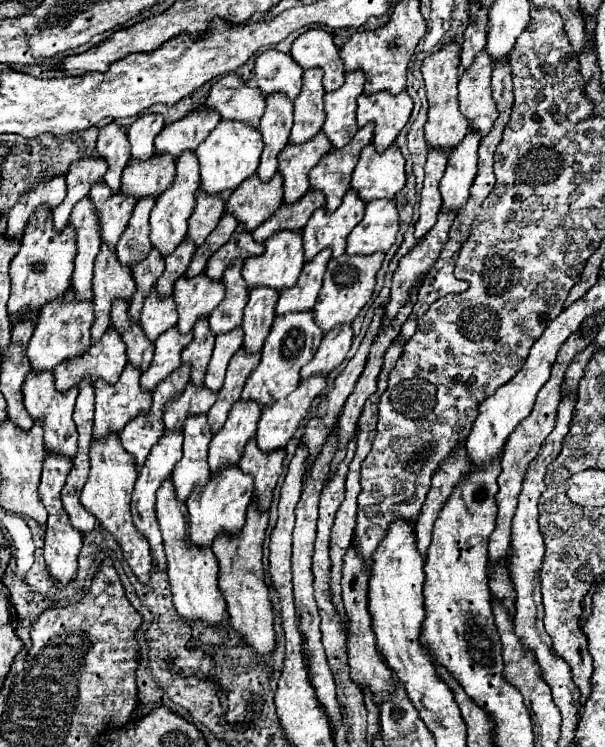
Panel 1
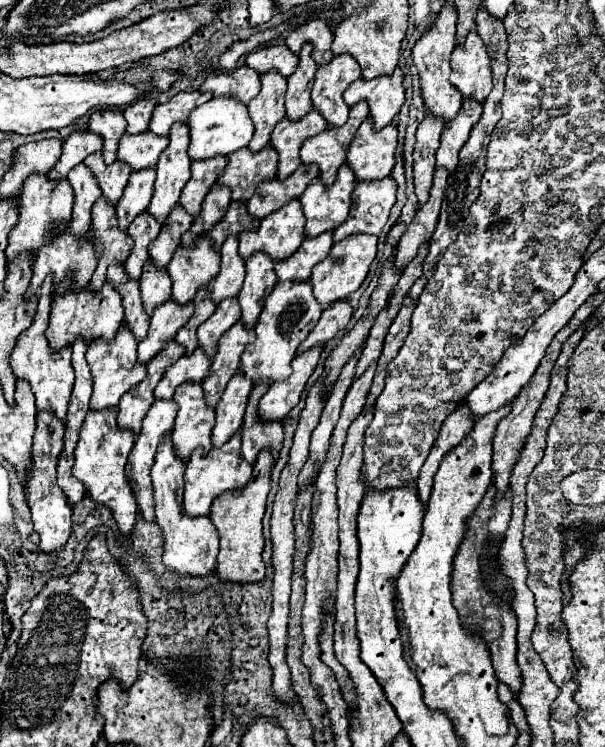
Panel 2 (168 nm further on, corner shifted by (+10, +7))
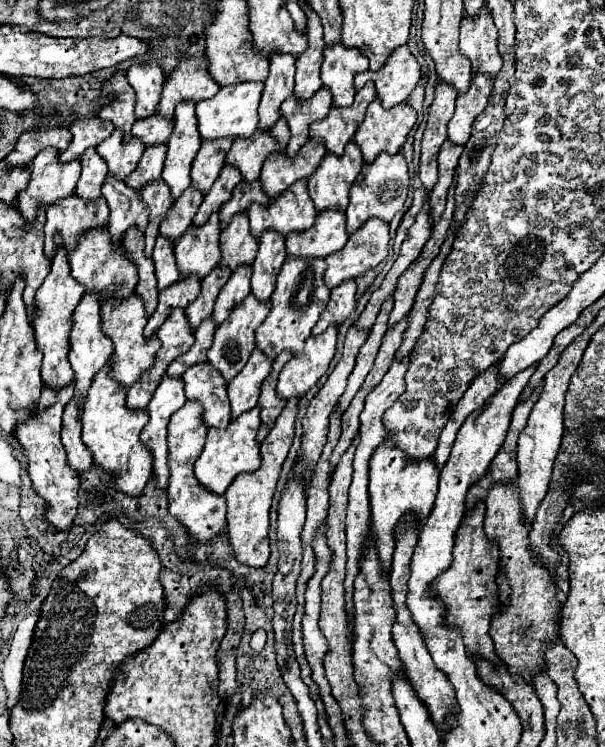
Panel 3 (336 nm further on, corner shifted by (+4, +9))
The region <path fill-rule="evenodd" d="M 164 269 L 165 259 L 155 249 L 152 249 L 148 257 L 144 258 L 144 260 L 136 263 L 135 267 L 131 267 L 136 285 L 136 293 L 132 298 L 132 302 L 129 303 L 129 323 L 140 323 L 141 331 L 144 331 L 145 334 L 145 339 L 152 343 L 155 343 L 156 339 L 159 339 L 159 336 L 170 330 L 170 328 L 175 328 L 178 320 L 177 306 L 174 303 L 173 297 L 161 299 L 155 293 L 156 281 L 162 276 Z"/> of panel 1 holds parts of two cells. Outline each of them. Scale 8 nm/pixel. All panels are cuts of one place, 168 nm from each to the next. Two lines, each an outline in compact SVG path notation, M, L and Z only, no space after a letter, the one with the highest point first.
M152 249L144 260L136 263L135 267L131 267L136 293L132 298L132 302L129 303L129 323L139 323L144 302L148 299L150 291L155 289L156 281L162 276L164 269L165 259L155 249Z
M155 289L151 290L142 307L139 321L145 339L155 343L164 332L175 328L177 320L177 306L173 297L161 299L156 295Z

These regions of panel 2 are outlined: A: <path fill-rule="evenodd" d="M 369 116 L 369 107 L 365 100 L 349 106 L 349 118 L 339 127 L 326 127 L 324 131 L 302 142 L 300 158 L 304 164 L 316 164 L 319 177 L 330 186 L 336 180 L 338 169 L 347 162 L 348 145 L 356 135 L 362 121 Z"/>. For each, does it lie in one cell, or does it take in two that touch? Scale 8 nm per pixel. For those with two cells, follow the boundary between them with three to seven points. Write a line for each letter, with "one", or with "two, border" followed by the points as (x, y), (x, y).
A: one

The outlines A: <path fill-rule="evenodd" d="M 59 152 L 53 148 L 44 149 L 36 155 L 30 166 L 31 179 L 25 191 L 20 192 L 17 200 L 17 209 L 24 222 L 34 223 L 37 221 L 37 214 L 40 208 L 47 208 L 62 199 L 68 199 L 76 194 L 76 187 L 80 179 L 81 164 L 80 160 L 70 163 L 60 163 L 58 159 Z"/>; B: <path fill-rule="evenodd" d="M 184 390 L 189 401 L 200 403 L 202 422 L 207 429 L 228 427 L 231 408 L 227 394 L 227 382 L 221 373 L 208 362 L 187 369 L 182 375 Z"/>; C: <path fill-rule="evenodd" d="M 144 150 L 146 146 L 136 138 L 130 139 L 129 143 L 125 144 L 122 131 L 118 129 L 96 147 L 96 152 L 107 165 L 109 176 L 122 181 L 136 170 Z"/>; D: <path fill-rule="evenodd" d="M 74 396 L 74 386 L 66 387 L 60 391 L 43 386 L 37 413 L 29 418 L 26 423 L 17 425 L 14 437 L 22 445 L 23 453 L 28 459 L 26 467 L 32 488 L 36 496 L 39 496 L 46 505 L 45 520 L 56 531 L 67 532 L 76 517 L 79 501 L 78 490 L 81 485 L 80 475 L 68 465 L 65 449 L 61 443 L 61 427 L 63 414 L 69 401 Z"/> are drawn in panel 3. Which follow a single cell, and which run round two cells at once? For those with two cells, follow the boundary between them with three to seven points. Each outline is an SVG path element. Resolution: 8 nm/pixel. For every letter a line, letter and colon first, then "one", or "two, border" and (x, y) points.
A: one
B: one
C: one
D: one

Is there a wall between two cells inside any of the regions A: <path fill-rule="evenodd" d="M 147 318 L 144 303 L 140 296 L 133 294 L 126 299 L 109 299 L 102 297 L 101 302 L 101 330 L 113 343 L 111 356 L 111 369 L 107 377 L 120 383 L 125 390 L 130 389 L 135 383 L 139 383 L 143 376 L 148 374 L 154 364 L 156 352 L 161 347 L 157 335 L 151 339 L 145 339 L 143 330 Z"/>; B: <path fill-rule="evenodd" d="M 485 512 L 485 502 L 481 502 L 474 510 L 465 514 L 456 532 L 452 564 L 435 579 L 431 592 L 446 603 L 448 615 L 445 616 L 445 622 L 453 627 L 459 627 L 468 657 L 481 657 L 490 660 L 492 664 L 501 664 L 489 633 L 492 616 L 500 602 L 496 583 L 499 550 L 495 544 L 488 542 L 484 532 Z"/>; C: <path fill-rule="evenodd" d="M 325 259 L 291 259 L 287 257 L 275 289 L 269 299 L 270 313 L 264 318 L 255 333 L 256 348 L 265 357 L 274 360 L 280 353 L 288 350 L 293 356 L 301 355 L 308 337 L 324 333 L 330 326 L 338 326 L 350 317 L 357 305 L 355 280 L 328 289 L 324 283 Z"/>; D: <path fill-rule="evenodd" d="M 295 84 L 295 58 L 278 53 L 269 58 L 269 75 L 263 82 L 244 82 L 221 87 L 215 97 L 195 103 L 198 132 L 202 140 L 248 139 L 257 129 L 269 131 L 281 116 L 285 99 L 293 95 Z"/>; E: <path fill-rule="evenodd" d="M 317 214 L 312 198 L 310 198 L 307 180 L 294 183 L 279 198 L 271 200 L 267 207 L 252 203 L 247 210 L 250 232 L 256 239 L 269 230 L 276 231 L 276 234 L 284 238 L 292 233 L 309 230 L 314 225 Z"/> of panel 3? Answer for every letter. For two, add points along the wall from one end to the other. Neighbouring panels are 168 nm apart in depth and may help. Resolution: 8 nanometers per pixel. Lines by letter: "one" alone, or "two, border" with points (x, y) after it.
A: one
B: one
C: two, border (331, 290), (328, 302), (311, 328), (311, 335)
D: two, border (263, 82), (256, 112), (258, 128)
E: one

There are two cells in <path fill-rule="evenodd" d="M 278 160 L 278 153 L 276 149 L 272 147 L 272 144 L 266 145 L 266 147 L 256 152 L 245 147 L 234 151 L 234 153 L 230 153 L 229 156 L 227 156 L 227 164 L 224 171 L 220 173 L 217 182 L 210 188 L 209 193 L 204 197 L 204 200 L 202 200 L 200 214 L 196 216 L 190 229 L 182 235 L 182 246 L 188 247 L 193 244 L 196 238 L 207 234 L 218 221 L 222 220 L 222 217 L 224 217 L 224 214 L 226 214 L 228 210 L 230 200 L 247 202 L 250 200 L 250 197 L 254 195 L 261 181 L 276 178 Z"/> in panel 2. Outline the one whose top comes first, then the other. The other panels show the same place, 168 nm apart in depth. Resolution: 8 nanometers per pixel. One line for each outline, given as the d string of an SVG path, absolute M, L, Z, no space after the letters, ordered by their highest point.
M266 145L260 151L245 147L227 156L227 164L217 182L231 189L231 200L250 200L261 181L276 178L279 156L272 147Z
M218 182L210 188L209 193L202 200L201 211L196 216L190 229L181 237L181 244L188 247L193 241L207 234L218 221L222 220L228 210L231 200L231 189Z

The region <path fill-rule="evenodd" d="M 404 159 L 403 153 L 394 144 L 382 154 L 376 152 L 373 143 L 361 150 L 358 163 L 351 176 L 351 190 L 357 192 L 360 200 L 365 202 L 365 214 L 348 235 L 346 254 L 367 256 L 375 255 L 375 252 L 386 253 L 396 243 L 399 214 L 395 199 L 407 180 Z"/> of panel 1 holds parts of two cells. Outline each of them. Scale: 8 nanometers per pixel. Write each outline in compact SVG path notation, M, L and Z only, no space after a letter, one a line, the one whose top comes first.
M373 143L360 153L351 176L351 190L367 203L371 200L393 200L406 183L405 160L396 145L382 154L376 152Z
M395 199L365 203L364 217L348 235L345 253L367 256L388 252L397 241L398 221Z

